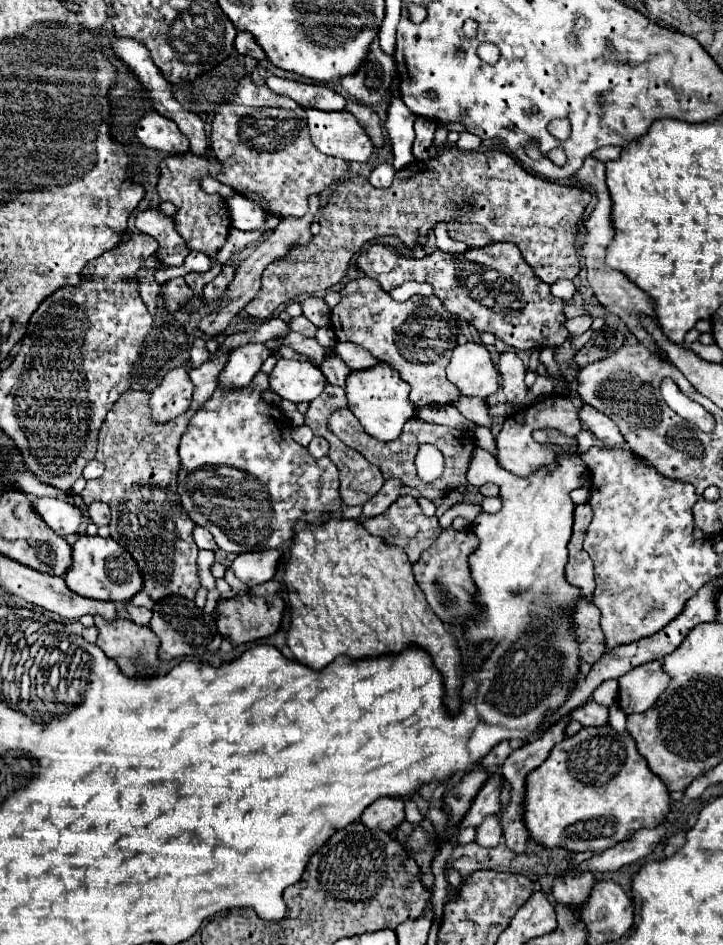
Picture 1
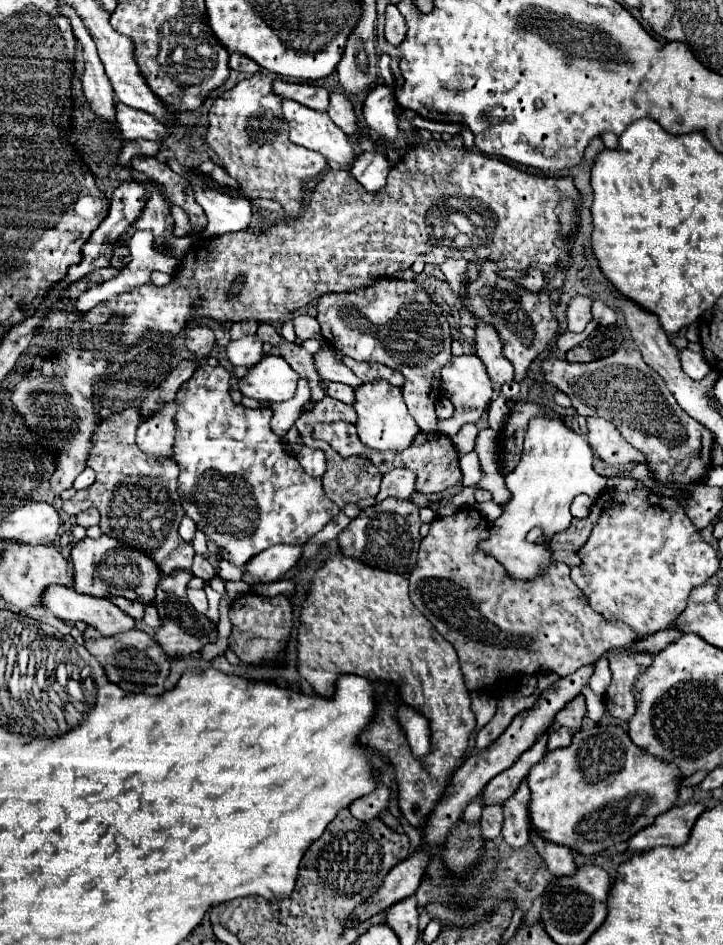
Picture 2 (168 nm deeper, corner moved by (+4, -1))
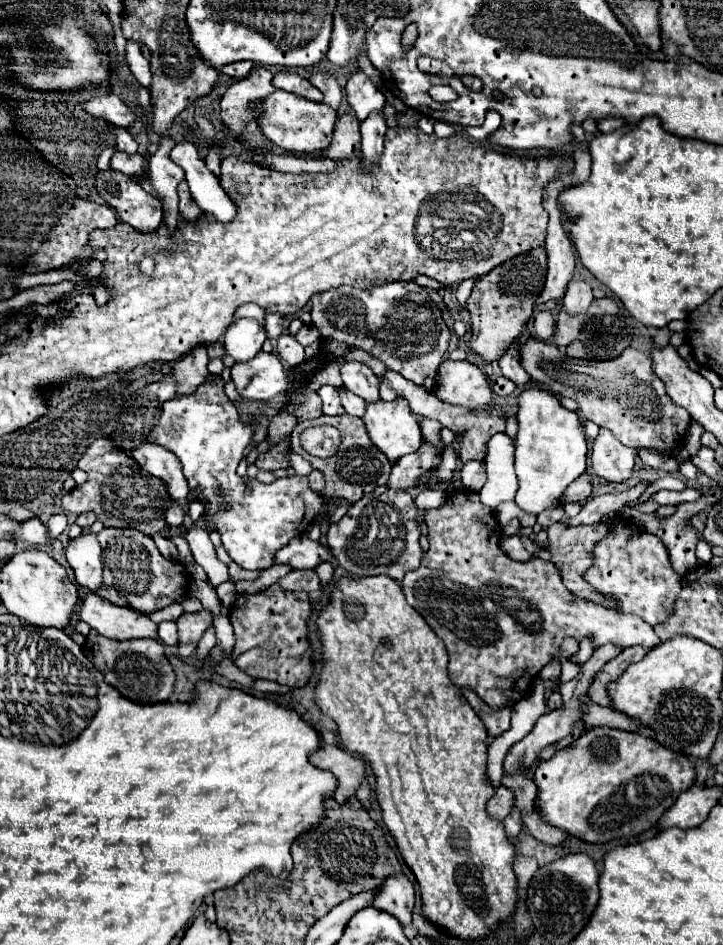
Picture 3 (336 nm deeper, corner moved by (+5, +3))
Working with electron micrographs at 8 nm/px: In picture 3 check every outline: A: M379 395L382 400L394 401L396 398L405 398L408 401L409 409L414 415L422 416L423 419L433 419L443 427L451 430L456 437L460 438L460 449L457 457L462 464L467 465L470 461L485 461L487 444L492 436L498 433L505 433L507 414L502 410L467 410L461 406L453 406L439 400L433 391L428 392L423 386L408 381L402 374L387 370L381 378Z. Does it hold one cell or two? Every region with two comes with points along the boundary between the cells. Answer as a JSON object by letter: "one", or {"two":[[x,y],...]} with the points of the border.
{"A":"one"}

